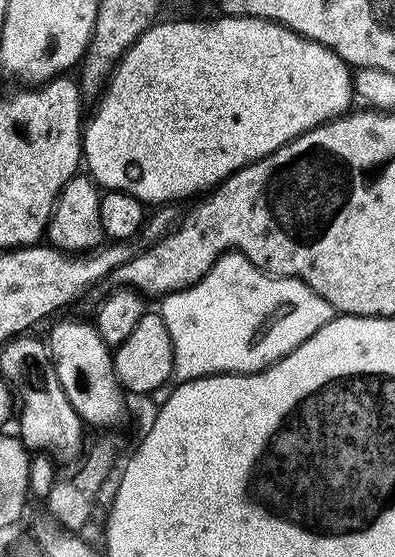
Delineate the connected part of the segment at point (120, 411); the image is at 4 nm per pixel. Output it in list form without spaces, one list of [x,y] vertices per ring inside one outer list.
[[[62,320],[50,328],[48,339],[50,359],[60,378],[60,386],[64,386],[64,394],[68,394],[68,402],[76,410],[78,417],[87,425],[118,424],[126,412],[127,393],[118,383],[114,373],[114,357],[111,345],[100,338],[97,327],[93,323],[85,324],[82,320]]]

